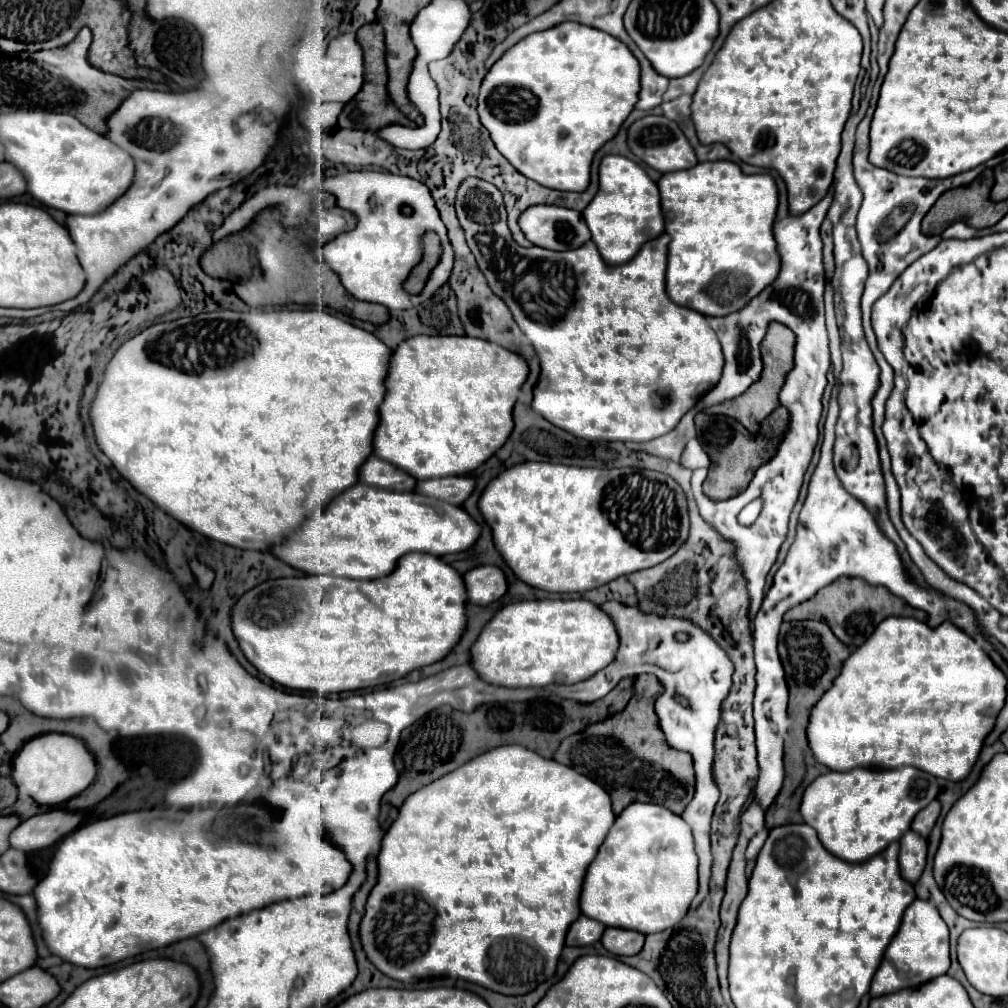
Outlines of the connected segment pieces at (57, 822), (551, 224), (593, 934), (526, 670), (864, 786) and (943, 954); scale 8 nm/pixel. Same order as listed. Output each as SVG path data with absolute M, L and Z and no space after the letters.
M50 810L44 814L36 814L24 820L10 838L12 848L34 852L48 846L54 846L58 840L66 838L76 830L84 820L82 812L68 812L68 810Z
M532 206L520 216L526 238L540 248L572 250L590 240L590 230L580 212L562 206Z
M580 916L568 930L568 936L566 936L566 946L588 946L588 944L594 944L602 938L602 932L604 932L604 924L602 922L596 922L588 916Z
M524 600L504 606L496 616L484 626L476 644L472 646L472 662L480 678L494 686L506 688L542 688L550 684L576 684L588 680L588 676L604 670L616 650L620 638L616 626L608 614L588 600Z
M912 766L896 770L854 768L848 772L826 772L804 792L800 814L816 828L828 852L846 862L864 862L898 840L912 824L914 816L938 796L936 776Z
M914 900L902 918L900 930L890 942L884 960L872 980L870 996L884 996L890 992L898 992L902 988L912 988L934 980L936 976L946 974L950 968L950 934L948 926L938 914L936 906L926 900Z

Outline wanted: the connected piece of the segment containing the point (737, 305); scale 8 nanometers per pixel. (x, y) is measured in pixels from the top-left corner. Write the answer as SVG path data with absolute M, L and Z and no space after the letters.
M730 160L700 162L694 168L668 172L658 182L662 196L662 212L666 218L666 234L672 238L668 246L666 292L686 308L704 316L728 316L748 306L780 270L780 254L772 236L772 226L778 210L778 188L770 174L744 174Z

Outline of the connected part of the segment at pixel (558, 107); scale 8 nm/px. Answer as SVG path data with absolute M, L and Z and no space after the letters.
M564 22L514 44L486 74L478 114L500 154L530 180L554 190L584 192L594 154L612 140L640 92L640 62L618 38Z

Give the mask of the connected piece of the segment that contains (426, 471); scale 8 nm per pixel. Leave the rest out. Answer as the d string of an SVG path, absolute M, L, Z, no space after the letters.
M414 336L414 338L404 340L390 358L390 370L388 370L388 378L386 378L386 398L380 406L380 424L378 424L376 434L374 434L374 456L382 458L382 460L388 460L390 464L406 470L408 474L412 474L418 480L462 476L462 474L468 474L468 472L476 470L490 456L494 456L506 444L506 440L510 438L510 434L514 430L512 408L518 400L522 384L528 378L528 372L530 372L528 362L520 354L514 354L514 352L494 344L494 342L488 342L488 340L480 340L480 338L472 338L472 336Z

